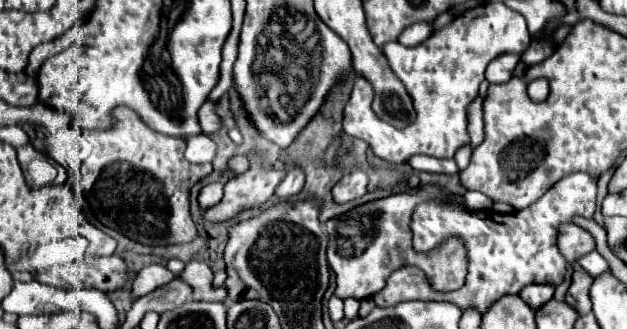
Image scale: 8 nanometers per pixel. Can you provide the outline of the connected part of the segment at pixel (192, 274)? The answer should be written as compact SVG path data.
M188 261L184 271L178 275L178 279L186 281L192 287L192 297L196 301L224 301L226 303L226 289L224 287L214 287L212 279L214 273L204 261Z

